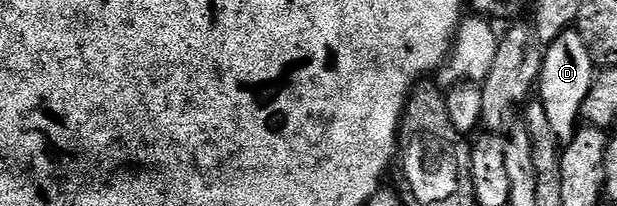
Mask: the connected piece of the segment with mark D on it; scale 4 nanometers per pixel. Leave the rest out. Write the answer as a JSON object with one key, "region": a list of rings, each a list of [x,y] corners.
{"region":[[[575,27],[564,29],[544,50],[541,58],[539,100],[543,103],[543,111],[547,111],[547,120],[551,123],[558,142],[568,143],[573,140],[581,121],[583,99],[587,99],[587,91],[591,91],[594,76],[593,56],[587,43],[583,43],[583,35],[579,35]]]}

